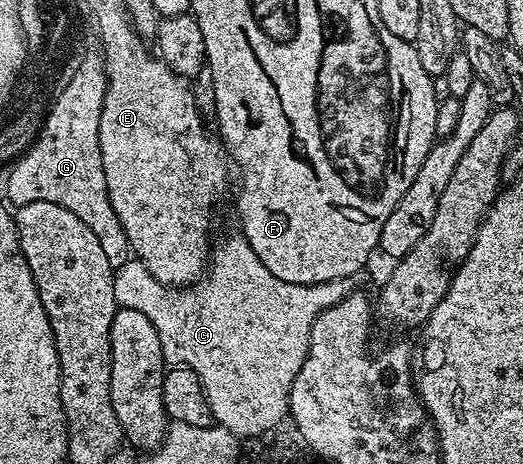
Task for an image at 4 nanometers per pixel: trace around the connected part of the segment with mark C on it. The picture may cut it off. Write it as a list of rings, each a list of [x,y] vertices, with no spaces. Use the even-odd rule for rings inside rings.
[[[241,234],[226,236],[219,244],[217,241],[208,257],[204,275],[180,288],[169,288],[156,282],[137,258],[114,269],[115,305],[140,310],[140,314],[156,326],[167,365],[190,368],[198,375],[215,421],[239,438],[258,436],[278,428],[281,420],[287,419],[292,382],[296,382],[296,374],[300,374],[304,366],[304,358],[310,349],[312,326],[320,313],[336,306],[336,302],[349,296],[351,291],[350,280],[297,284],[276,278],[276,274],[256,258],[256,250],[252,250]]]

